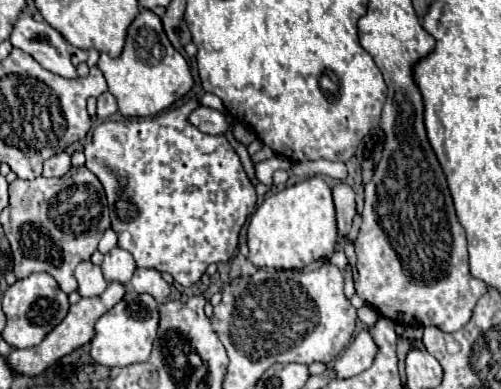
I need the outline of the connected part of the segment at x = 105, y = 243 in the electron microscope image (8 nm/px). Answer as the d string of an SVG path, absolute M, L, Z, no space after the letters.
M107 229L98 244L98 250L102 254L107 254L111 249L117 246L117 234L111 229Z

